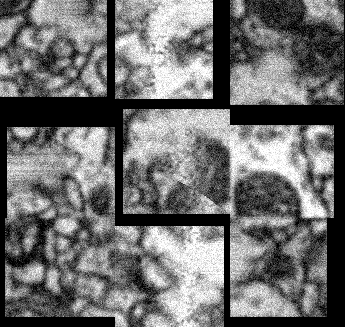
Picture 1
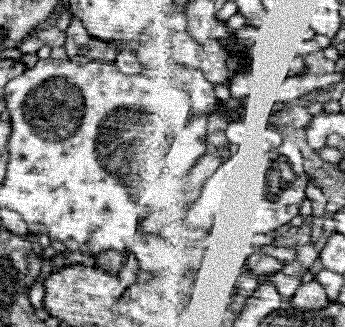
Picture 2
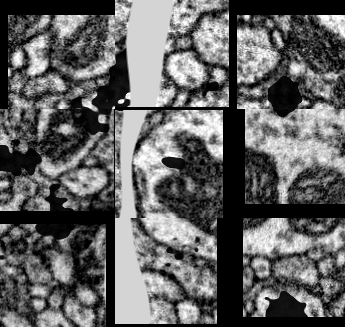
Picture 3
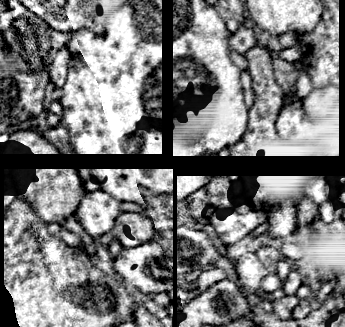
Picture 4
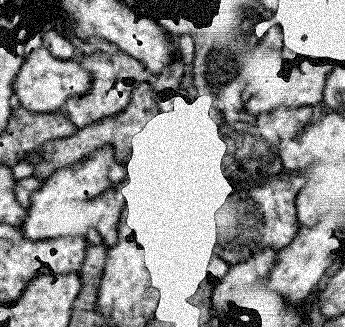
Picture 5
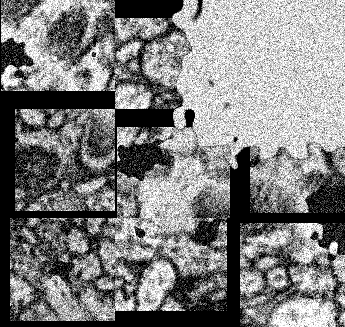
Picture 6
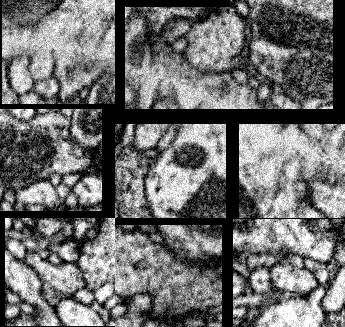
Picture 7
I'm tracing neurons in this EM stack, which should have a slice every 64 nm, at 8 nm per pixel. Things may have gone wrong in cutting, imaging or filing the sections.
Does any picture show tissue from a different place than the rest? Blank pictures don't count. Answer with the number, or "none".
5

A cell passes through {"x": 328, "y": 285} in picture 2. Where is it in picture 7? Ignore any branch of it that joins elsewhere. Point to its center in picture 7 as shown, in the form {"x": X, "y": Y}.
{"x": 18, "y": 71}

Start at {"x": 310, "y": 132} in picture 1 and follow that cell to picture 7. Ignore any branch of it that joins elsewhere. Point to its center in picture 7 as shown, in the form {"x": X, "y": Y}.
{"x": 333, "y": 179}

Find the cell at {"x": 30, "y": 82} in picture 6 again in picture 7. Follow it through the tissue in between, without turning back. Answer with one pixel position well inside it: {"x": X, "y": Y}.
{"x": 47, "y": 89}

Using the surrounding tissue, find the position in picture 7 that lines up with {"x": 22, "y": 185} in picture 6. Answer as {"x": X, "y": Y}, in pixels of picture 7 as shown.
{"x": 8, "y": 173}

